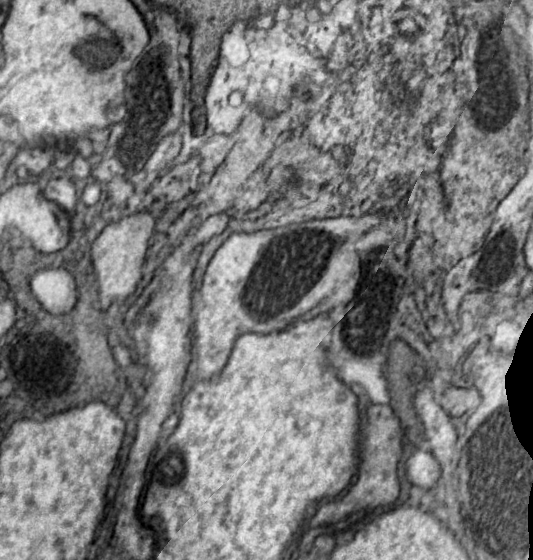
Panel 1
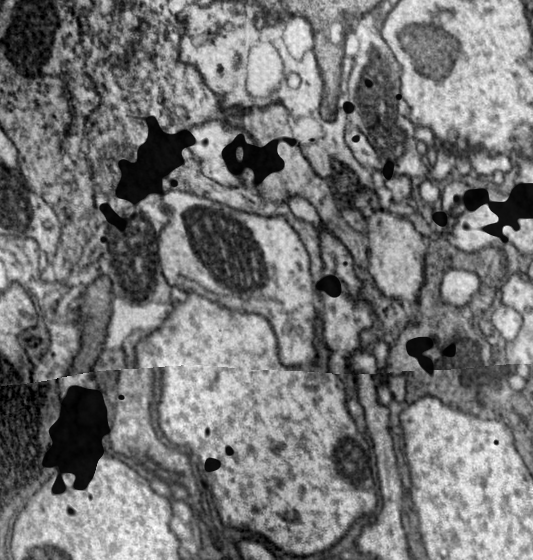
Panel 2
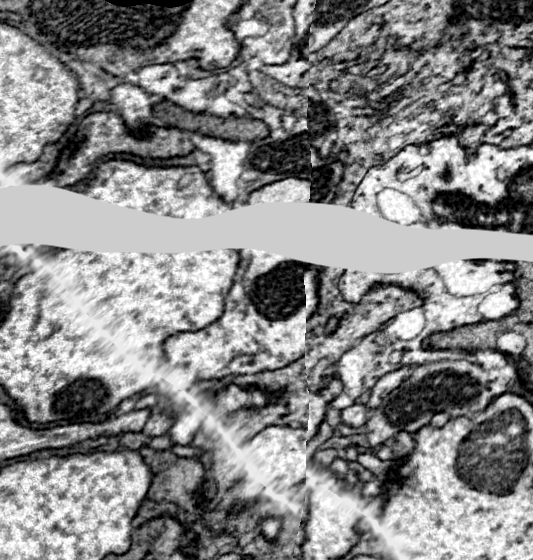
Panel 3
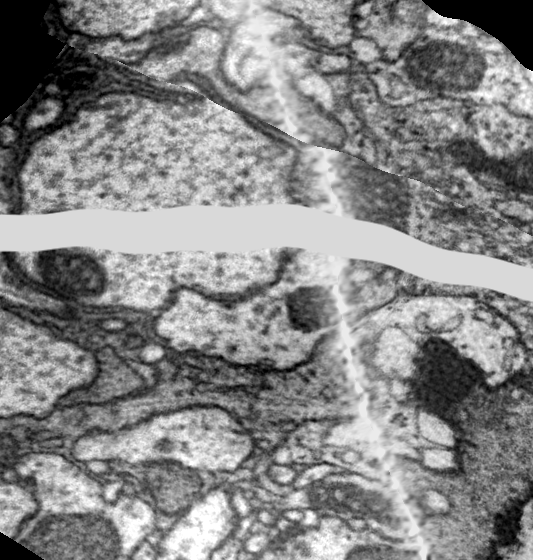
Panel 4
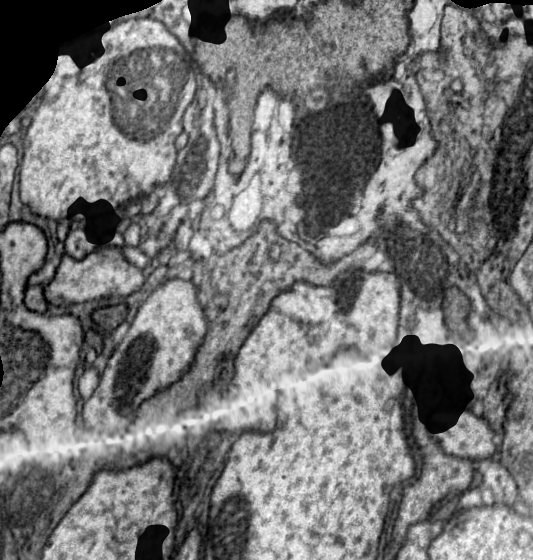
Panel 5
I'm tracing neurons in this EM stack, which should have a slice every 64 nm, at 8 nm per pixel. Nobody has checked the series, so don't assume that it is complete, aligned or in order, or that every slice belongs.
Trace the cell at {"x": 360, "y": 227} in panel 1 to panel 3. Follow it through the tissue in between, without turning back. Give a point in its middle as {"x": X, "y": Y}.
{"x": 268, "y": 320}

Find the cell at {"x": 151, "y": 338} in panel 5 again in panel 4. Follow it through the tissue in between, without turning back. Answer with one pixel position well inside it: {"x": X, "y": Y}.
{"x": 196, "y": 438}

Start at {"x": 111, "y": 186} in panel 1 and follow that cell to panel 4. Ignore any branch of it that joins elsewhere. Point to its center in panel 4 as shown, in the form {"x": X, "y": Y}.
{"x": 282, "y": 475}

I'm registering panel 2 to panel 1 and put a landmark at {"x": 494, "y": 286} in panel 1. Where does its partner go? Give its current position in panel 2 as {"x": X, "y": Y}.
{"x": 6, "y": 223}

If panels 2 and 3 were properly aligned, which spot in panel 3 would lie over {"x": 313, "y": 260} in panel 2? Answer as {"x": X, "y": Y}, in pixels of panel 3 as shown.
{"x": 280, "y": 371}

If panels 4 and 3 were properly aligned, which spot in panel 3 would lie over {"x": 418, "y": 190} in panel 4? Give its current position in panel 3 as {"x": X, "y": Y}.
{"x": 340, "y": 104}

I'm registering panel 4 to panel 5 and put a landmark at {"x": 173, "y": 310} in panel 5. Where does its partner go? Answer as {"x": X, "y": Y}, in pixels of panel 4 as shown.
{"x": 211, "y": 440}

